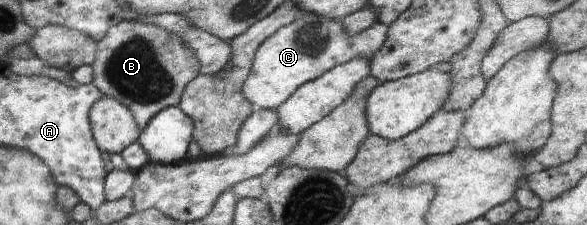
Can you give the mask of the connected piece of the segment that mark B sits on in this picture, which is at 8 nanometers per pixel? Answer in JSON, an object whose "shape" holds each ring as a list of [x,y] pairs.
{"shape":[[[125,20],[99,42],[97,60],[93,62],[95,85],[105,98],[117,98],[134,111],[139,126],[145,132],[147,126],[163,110],[181,105],[183,94],[191,82],[201,78],[199,56],[169,30],[157,24]]]}

